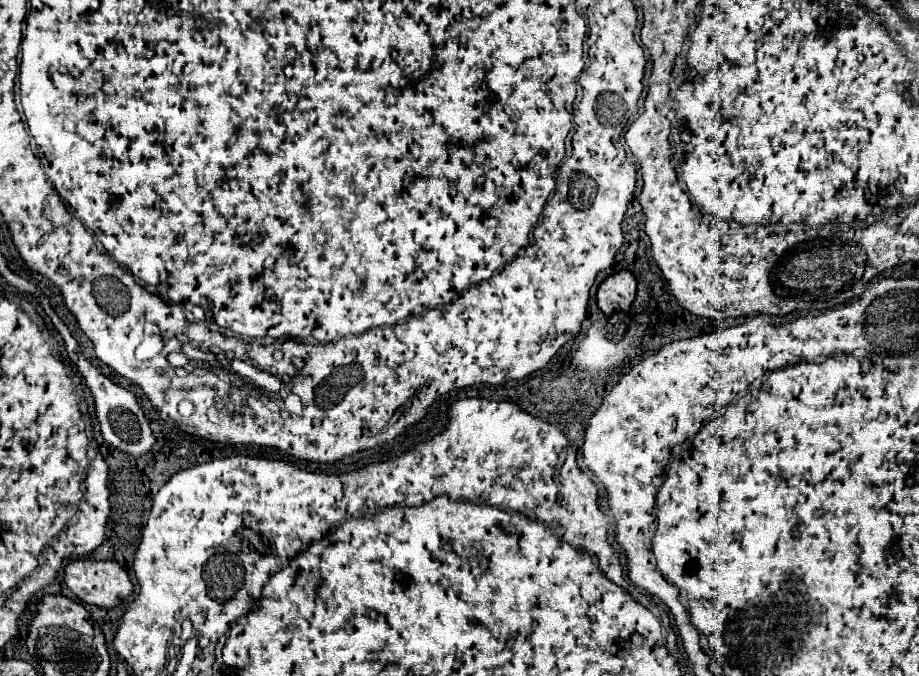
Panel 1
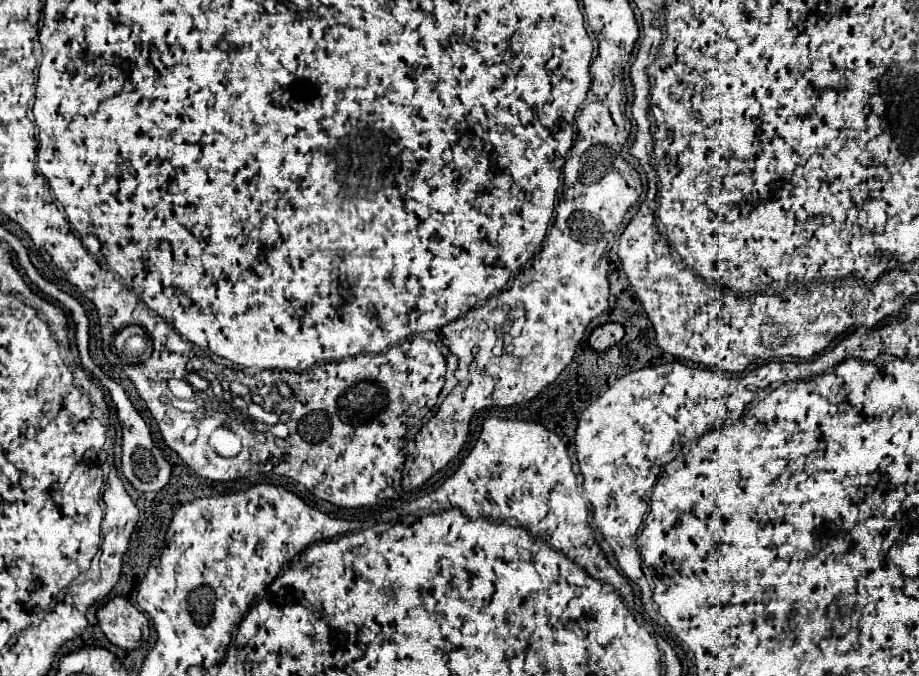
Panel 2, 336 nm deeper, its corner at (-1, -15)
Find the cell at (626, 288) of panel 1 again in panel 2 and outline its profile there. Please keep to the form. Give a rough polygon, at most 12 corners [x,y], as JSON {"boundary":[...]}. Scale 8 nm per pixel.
{"boundary":[[619,323],[597,327],[589,337],[589,347],[605,353],[621,341],[623,327]]}

